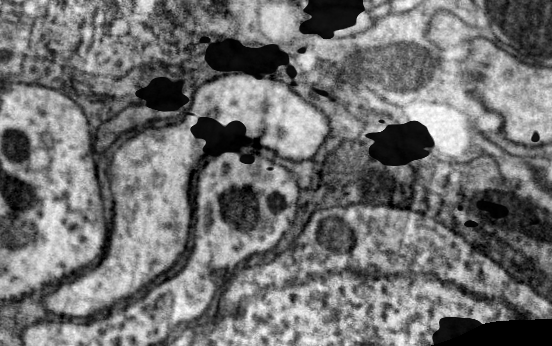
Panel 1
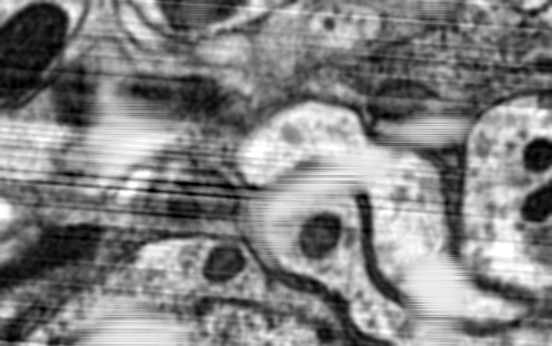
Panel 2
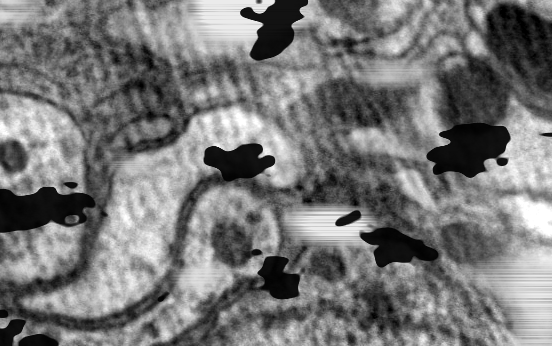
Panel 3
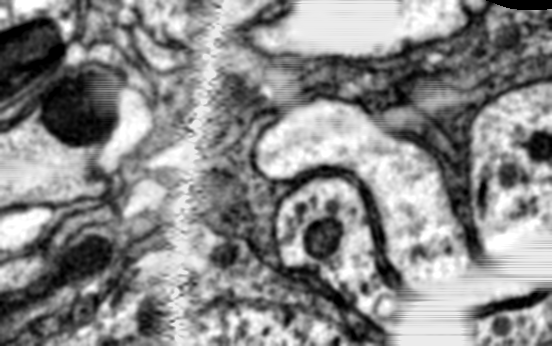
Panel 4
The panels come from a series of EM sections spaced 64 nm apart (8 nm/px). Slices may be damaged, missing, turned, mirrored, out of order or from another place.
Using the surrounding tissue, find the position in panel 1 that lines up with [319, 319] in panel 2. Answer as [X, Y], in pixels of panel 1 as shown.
[243, 297]

